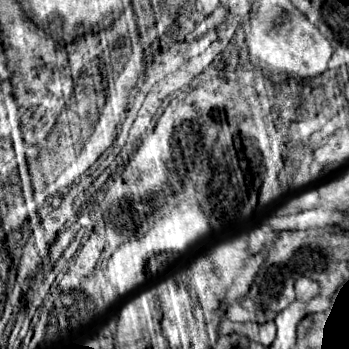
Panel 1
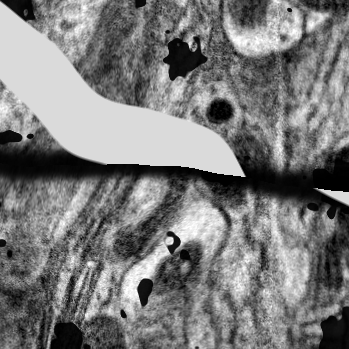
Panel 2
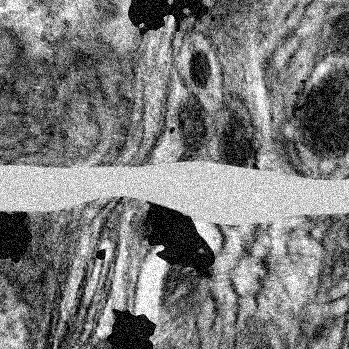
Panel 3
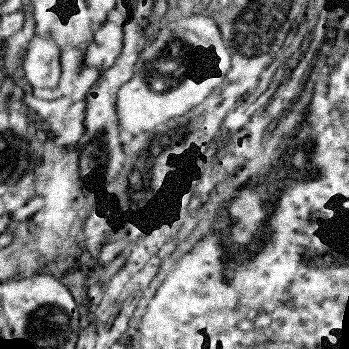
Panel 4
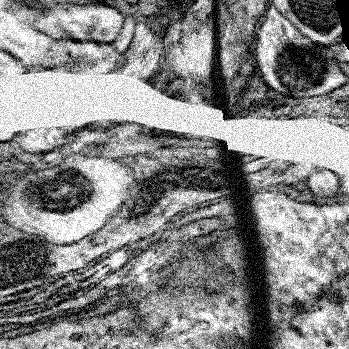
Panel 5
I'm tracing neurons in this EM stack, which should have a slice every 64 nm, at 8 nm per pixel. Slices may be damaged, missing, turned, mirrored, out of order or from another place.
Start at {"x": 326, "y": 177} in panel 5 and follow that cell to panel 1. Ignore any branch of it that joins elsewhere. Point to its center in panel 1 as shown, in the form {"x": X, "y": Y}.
{"x": 208, "y": 0}

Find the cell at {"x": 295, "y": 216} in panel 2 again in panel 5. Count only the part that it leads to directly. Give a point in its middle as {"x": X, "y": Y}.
{"x": 96, "y": 21}

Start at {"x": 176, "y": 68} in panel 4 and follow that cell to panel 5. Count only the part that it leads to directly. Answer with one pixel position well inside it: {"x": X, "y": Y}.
{"x": 55, "y": 203}

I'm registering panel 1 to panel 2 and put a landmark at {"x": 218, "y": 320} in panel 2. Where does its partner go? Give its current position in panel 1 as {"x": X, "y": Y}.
{"x": 153, "y": 298}

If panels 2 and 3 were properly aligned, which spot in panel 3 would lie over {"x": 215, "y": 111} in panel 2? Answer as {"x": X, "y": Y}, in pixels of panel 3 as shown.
{"x": 196, "y": 70}

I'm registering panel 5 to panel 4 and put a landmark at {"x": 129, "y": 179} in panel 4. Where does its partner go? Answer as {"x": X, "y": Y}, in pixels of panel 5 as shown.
{"x": 194, "y": 168}

